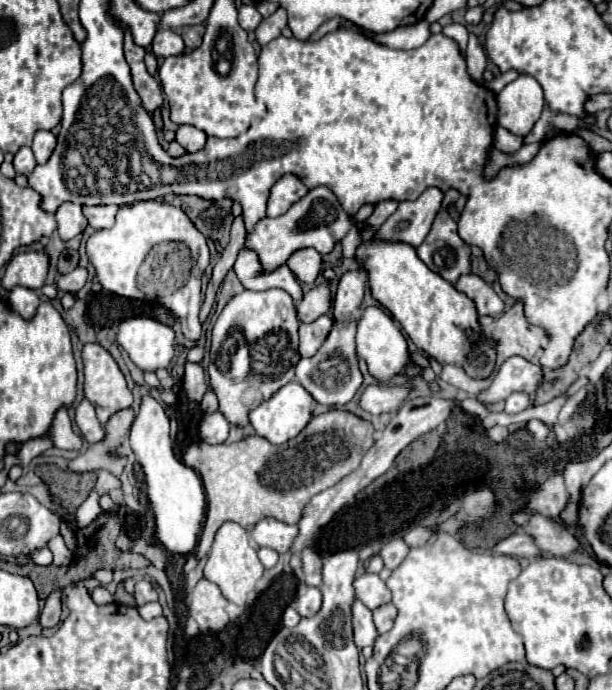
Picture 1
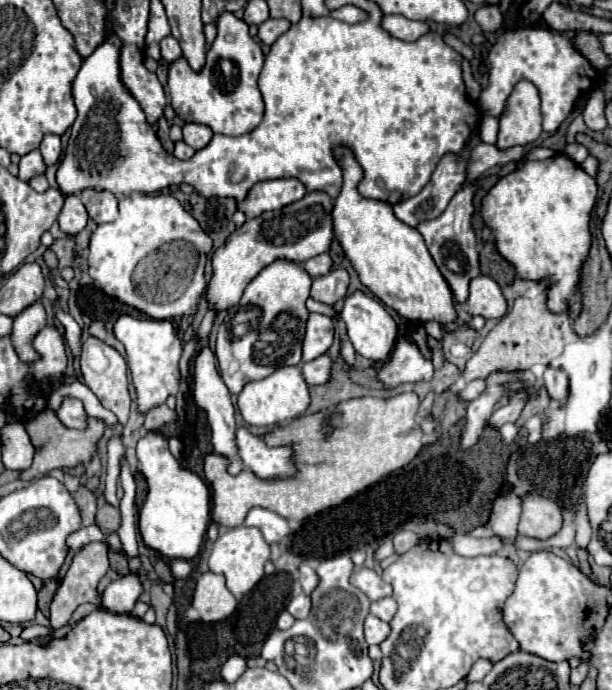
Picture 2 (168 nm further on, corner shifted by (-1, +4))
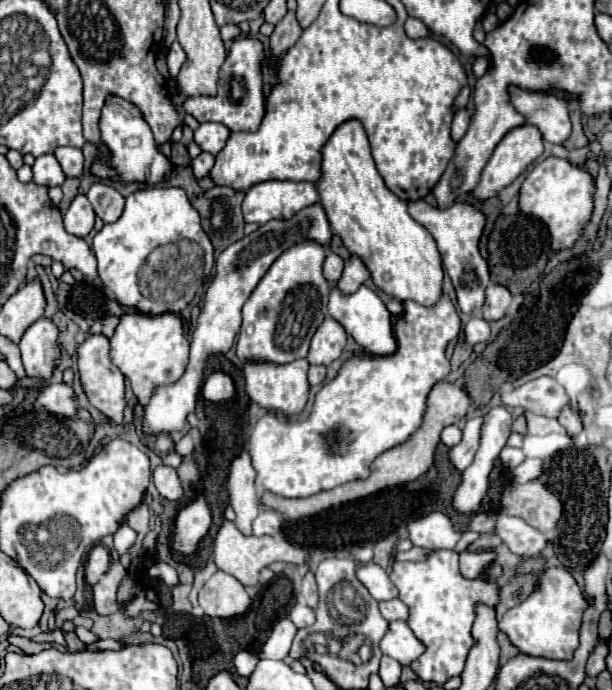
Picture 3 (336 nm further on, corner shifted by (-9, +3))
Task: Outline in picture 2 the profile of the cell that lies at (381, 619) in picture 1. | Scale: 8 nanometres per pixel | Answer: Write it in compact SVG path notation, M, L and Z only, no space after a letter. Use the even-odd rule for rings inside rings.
M382 598L382 600L378 600L378 602L374 602L370 606L370 612L374 616L378 616L380 620L390 622L392 616L394 616L394 612L396 612L396 602L394 602L394 598Z

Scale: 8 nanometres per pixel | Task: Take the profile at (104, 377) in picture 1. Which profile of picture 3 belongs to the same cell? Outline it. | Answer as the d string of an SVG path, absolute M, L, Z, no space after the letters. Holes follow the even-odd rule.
M90 335L76 347L76 363L82 389L86 387L88 401L116 423L124 419L124 375L110 359L110 341L104 335Z

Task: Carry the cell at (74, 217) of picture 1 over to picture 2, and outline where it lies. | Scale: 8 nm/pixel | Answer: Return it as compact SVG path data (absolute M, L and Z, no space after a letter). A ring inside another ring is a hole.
M66 196L58 222L60 222L60 230L68 236L76 236L86 226L88 212L78 196Z

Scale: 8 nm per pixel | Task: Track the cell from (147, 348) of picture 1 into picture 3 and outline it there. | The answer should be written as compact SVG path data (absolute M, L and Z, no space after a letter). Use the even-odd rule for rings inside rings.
M174 313L122 315L114 335L110 337L110 357L114 365L124 373L124 377L130 381L140 405L146 405L146 399L150 399L154 387L162 383L174 383L174 379L180 379L182 371L186 371L188 339L184 335L180 317Z

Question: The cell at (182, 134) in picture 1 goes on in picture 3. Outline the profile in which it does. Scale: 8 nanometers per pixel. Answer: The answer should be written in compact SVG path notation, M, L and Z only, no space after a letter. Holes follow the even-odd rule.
M202 123L198 131L194 131L194 141L202 151L218 155L230 137L230 129L222 123Z

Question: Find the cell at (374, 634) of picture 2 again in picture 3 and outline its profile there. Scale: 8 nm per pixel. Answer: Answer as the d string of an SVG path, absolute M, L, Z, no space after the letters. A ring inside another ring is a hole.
M406 621L390 623L390 629L384 635L380 649L384 655L396 659L402 667L408 667L426 651L426 647L422 645L420 639L416 639L416 635L412 633Z

